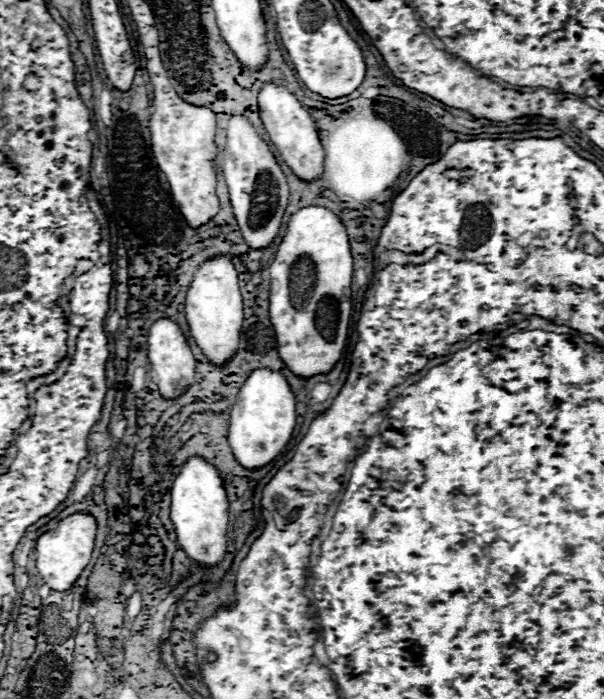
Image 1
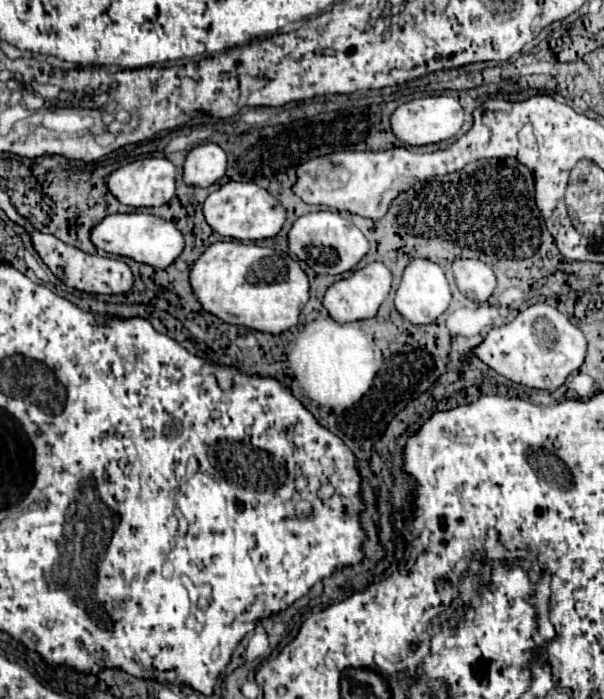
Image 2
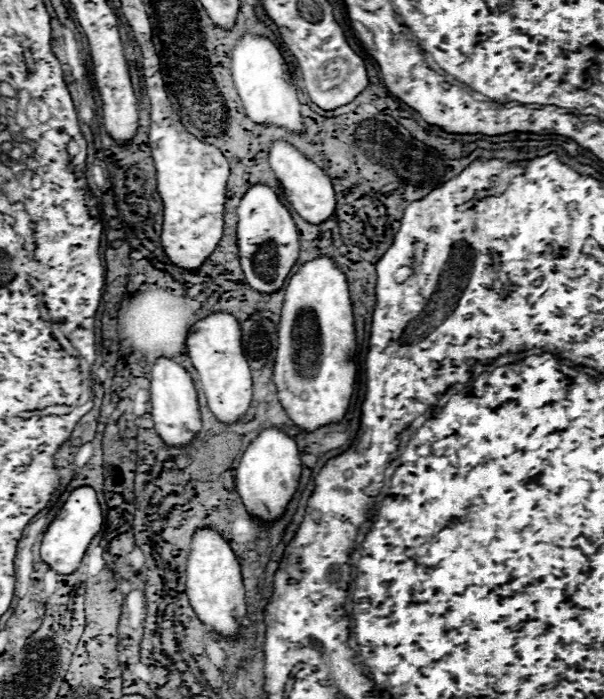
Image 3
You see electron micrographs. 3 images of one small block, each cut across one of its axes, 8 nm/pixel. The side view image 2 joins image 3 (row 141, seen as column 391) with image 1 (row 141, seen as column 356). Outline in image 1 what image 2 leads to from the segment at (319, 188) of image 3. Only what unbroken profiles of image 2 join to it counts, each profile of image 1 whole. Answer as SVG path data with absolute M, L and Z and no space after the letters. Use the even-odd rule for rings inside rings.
M268 84L268 86L262 88L262 92L258 96L258 108L260 108L262 126L264 126L270 142L278 150L280 158L284 160L284 164L304 182L322 178L322 172L324 172L324 148L322 148L320 138L318 138L318 130L314 126L314 120L302 108L302 104L294 98L294 94L290 94L282 86Z

